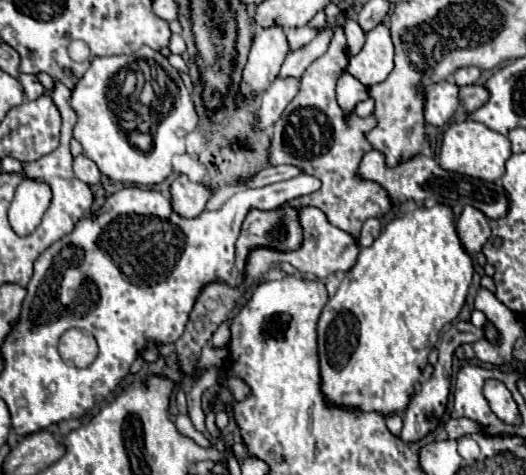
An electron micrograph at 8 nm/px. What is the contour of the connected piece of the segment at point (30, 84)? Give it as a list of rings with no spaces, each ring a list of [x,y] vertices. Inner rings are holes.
[[[20,74],[18,80],[20,80],[24,96],[28,100],[36,100],[36,98],[40,98],[44,94],[44,86],[38,82],[36,76],[32,76],[32,74]]]

